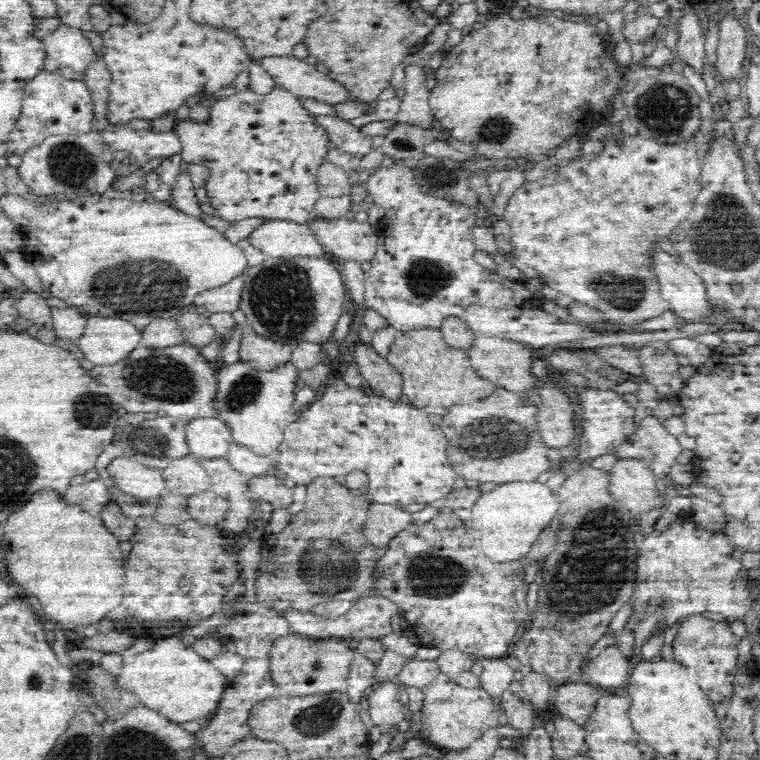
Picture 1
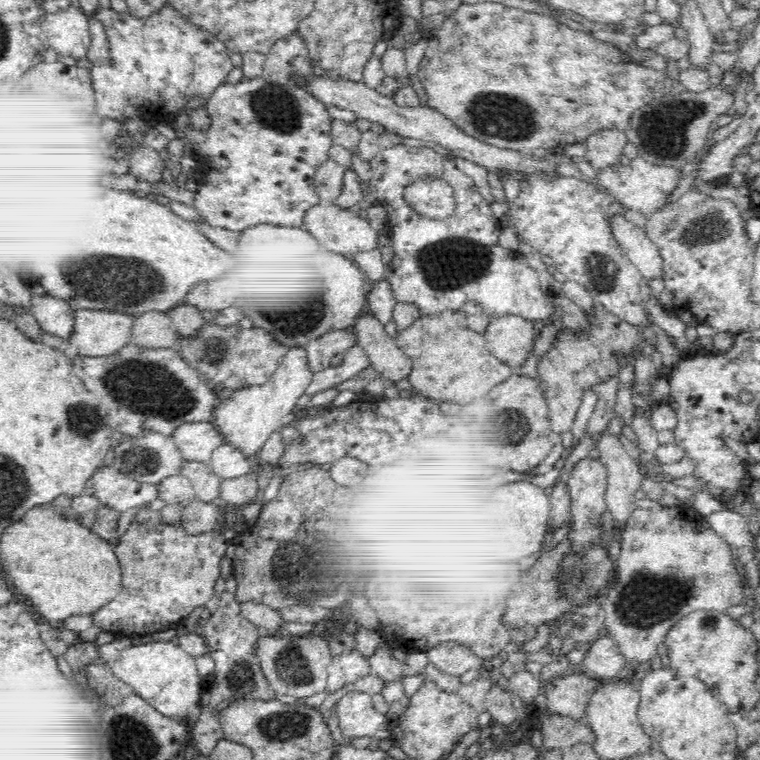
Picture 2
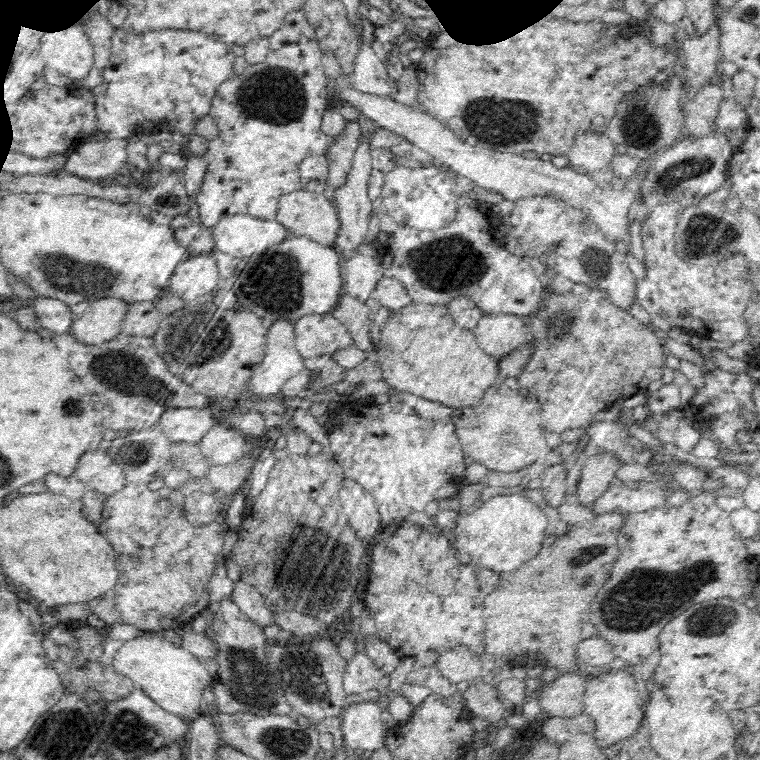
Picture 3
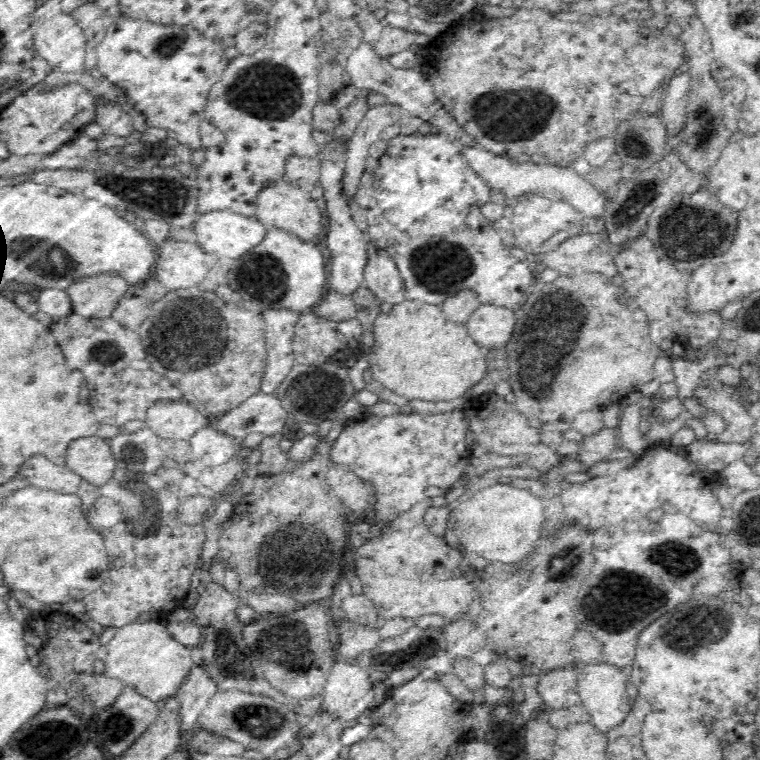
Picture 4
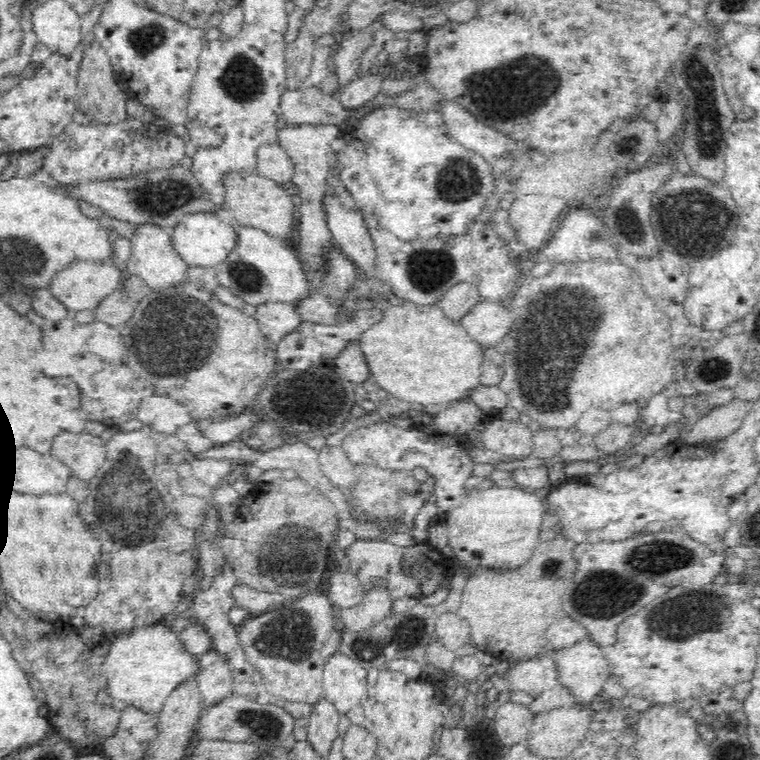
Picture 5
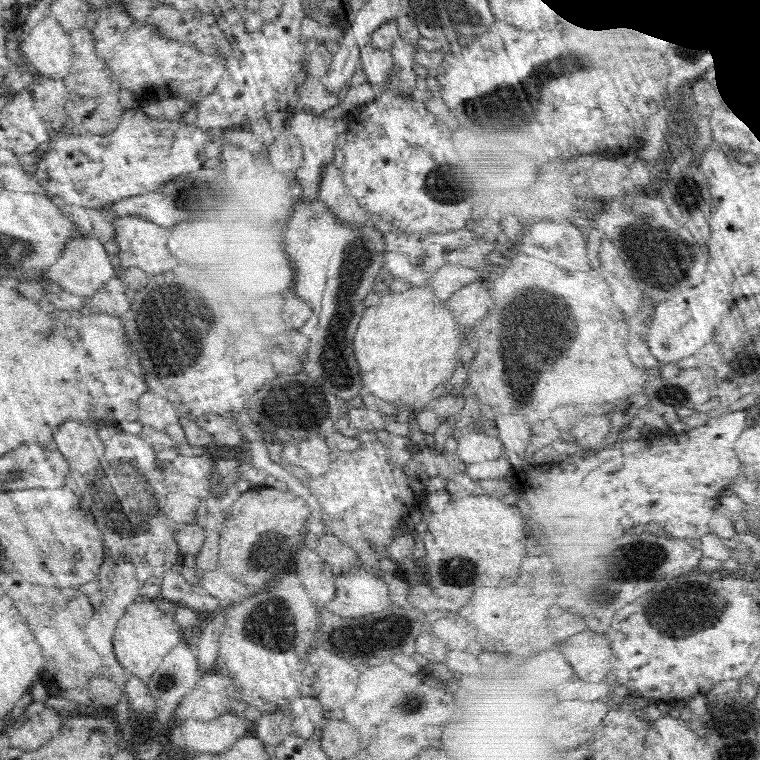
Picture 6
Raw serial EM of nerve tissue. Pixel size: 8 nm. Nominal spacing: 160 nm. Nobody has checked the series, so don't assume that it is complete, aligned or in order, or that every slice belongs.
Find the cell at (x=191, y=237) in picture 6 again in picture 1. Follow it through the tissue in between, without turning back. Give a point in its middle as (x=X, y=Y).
(x=275, y=239)

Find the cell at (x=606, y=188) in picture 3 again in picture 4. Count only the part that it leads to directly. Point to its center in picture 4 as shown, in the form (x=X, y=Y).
(x=515, y=180)

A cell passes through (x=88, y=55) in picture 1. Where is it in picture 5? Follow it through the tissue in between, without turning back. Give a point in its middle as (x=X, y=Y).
(x=58, y=25)

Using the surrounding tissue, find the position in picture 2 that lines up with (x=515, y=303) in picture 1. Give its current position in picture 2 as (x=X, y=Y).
(x=533, y=289)

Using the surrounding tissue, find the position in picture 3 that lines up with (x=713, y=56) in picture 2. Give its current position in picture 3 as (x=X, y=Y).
(x=694, y=23)

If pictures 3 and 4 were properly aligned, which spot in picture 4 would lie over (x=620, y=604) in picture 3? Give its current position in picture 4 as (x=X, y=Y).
(x=613, y=607)

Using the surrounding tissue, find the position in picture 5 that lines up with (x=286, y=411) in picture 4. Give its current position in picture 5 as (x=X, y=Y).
(x=288, y=414)

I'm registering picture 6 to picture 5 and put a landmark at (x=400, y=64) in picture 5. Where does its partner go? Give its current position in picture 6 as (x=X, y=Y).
(x=412, y=78)

